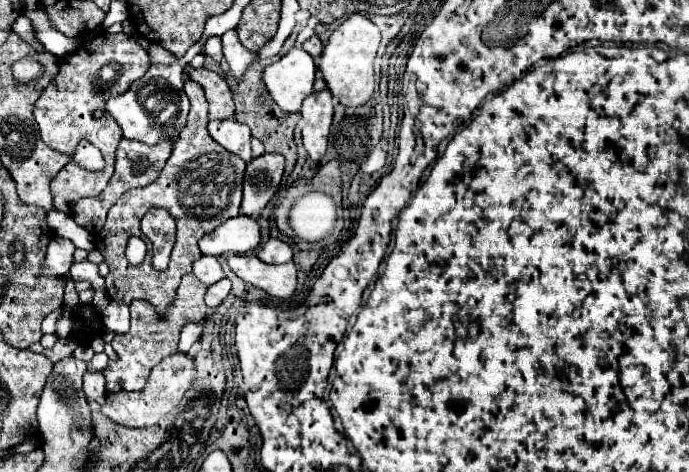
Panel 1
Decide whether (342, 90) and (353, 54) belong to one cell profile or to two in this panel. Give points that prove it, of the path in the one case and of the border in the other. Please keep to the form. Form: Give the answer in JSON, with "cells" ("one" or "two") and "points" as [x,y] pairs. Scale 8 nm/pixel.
{"cells":"one","points":[[340,72]]}

